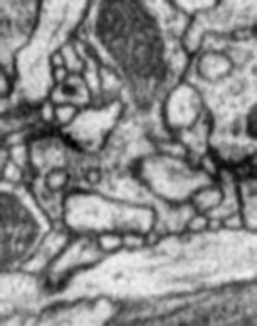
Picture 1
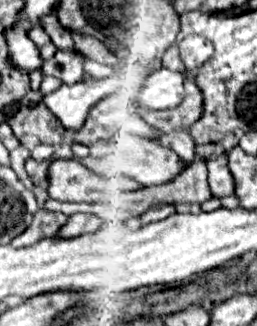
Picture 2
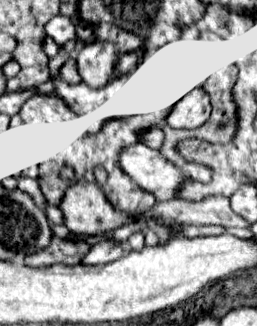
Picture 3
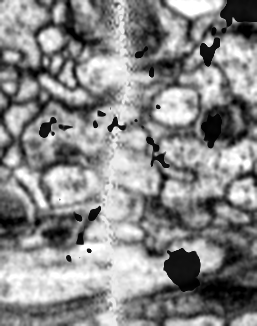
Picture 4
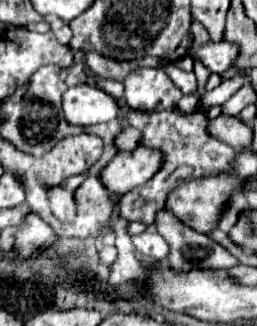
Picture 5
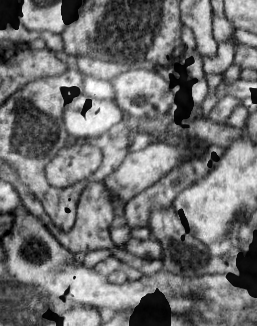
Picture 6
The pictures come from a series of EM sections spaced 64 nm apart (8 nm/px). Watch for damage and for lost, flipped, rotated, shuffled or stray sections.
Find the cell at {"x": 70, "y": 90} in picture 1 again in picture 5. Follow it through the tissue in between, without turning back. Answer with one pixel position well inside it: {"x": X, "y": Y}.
{"x": 147, "y": 90}

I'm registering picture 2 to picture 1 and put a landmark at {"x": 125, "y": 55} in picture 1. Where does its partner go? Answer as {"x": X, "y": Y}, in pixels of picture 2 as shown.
{"x": 110, "y": 29}

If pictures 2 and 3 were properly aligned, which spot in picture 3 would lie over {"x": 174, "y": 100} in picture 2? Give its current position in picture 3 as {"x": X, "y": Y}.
{"x": 201, "y": 118}

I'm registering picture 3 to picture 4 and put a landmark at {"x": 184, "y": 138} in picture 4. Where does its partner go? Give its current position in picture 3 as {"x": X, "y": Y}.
{"x": 194, "y": 140}

